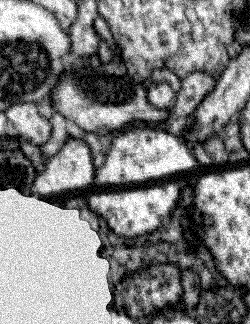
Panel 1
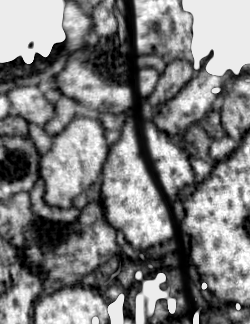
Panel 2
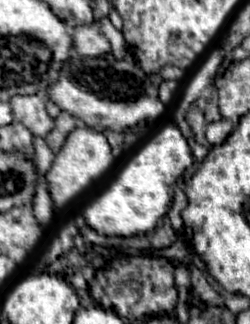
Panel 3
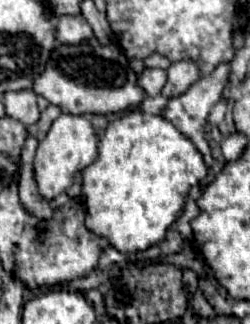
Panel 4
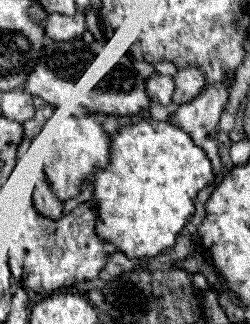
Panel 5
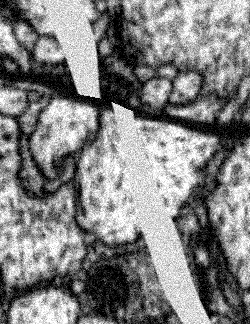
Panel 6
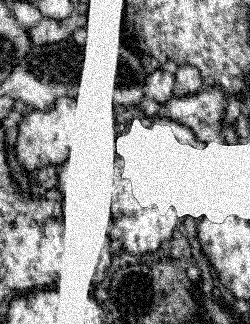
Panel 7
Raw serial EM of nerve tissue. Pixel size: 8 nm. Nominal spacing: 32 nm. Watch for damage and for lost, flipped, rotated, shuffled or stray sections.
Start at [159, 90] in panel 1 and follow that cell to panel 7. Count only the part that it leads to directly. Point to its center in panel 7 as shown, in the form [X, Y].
[159, 85]

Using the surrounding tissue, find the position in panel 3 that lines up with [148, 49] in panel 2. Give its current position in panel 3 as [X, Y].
[171, 59]

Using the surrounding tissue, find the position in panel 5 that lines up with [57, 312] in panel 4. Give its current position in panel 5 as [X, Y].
[62, 314]

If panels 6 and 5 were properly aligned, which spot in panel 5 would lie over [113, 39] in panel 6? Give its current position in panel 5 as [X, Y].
[96, 28]

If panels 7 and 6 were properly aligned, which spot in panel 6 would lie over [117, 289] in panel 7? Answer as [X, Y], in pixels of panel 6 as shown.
[93, 280]

